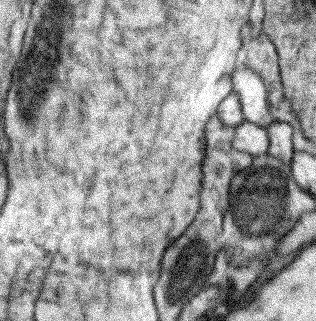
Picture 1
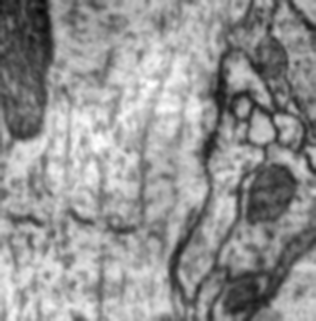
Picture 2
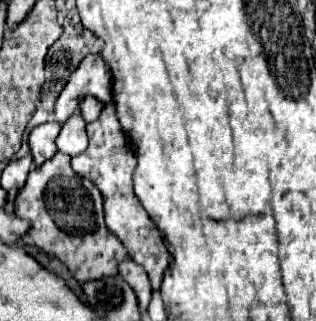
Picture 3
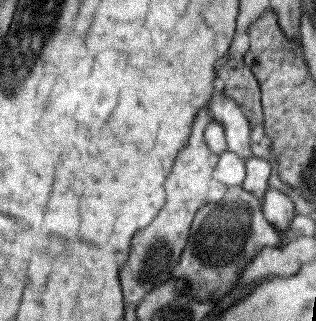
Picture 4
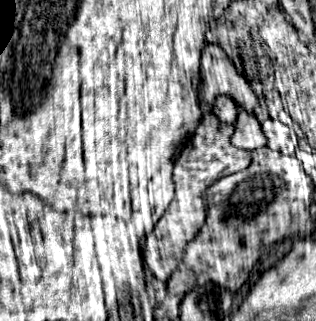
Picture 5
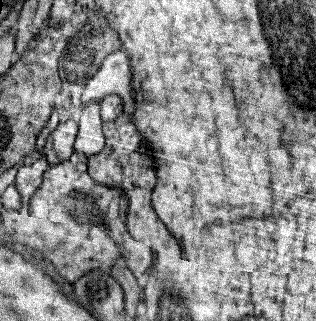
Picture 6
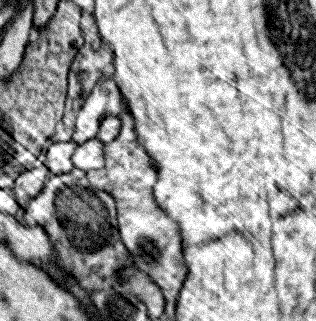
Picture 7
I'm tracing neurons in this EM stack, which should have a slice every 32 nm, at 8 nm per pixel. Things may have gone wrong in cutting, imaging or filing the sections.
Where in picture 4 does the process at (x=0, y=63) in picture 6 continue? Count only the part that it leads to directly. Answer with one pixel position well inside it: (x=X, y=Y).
(x=315, y=51)

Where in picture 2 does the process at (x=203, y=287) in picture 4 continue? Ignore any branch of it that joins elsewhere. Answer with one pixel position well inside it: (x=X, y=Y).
(x=277, y=201)

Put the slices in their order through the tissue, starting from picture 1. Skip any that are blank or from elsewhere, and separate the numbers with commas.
1, 4, 7, 3, 2, 5, 6

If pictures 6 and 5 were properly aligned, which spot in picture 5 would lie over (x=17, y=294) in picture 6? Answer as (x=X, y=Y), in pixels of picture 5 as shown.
(x=286, y=299)

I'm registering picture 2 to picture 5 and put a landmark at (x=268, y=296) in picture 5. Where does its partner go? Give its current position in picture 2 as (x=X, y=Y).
(x=306, y=277)

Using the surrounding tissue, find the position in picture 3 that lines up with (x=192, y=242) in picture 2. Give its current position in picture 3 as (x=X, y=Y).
(x=153, y=235)

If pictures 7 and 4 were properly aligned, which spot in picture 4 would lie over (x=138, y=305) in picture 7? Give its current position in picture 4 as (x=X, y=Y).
(x=159, y=316)

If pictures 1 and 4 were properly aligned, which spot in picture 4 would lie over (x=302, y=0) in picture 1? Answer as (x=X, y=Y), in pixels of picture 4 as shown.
(x=290, y=37)

